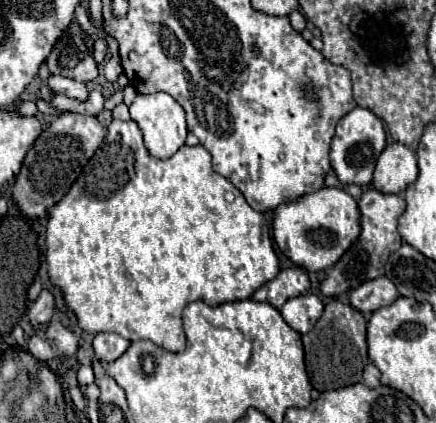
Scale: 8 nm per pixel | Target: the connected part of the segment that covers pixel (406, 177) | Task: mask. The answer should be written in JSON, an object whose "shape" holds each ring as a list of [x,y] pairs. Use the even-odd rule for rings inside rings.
{"shape":[[[391,142],[385,146],[383,154],[377,160],[373,188],[379,192],[399,194],[405,192],[405,188],[417,180],[417,174],[419,168],[415,152],[405,144]]]}

